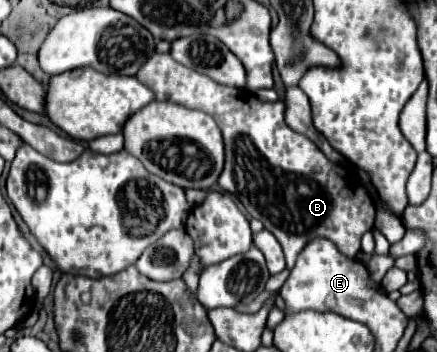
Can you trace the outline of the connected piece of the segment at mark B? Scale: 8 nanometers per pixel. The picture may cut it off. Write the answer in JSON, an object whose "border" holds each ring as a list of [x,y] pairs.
{"border":[[[154,53],[136,73],[136,79],[142,81],[148,89],[152,89],[158,101],[174,101],[190,109],[200,109],[214,117],[222,131],[226,147],[226,163],[222,175],[218,177],[218,185],[224,191],[236,195],[246,207],[246,211],[254,219],[260,219],[264,227],[278,239],[284,249],[288,269],[294,267],[298,253],[312,237],[326,237],[334,241],[346,257],[356,257],[356,253],[360,251],[362,235],[374,227],[374,203],[370,201],[366,189],[362,187],[362,183],[358,183],[356,177],[352,179],[342,165],[328,161],[326,155],[306,135],[296,133],[286,125],[282,101],[264,103],[244,89],[220,85],[210,77],[176,63],[168,53]]]}

